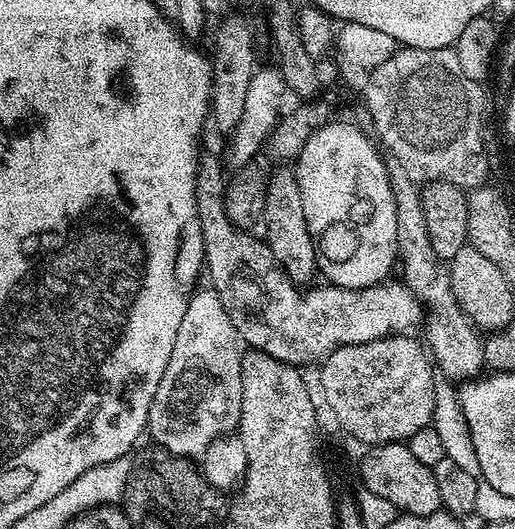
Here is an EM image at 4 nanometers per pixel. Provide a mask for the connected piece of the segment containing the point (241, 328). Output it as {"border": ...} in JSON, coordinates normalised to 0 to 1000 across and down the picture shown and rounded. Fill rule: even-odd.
{"border":[[[404,350],[404,365],[396,365],[396,372],[386,372],[381,382],[392,422],[400,516],[402,522],[404,516],[408,520],[406,537],[431,565],[464,643],[476,654],[520,669],[557,690],[602,694],[627,682],[660,656],[691,654],[695,648],[732,645],[759,633],[781,633],[798,628],[814,609],[821,609],[819,575],[794,550],[790,539],[777,531],[699,546],[656,544],[641,535],[584,550],[553,522],[517,456],[495,456],[487,439],[454,429],[454,422],[447,422],[427,350]]]}

